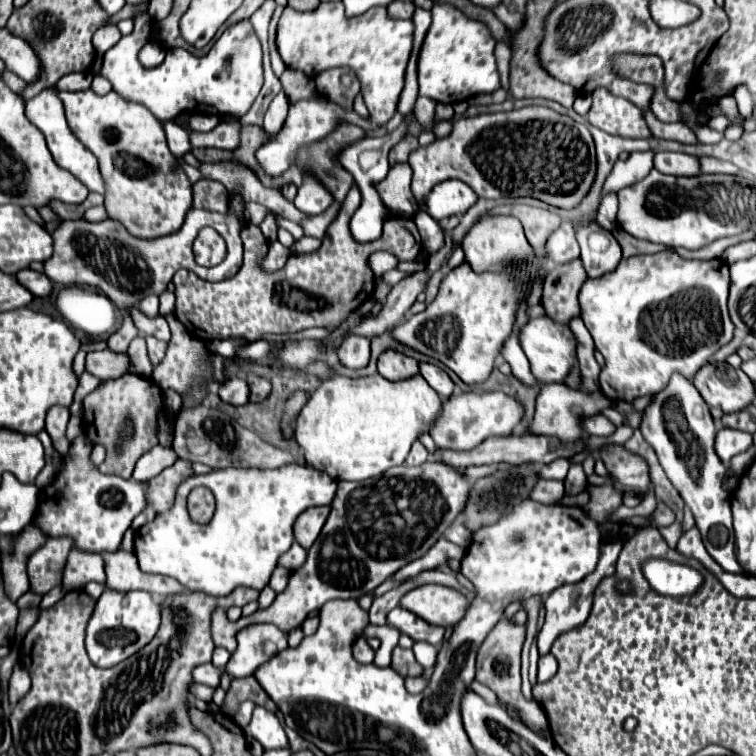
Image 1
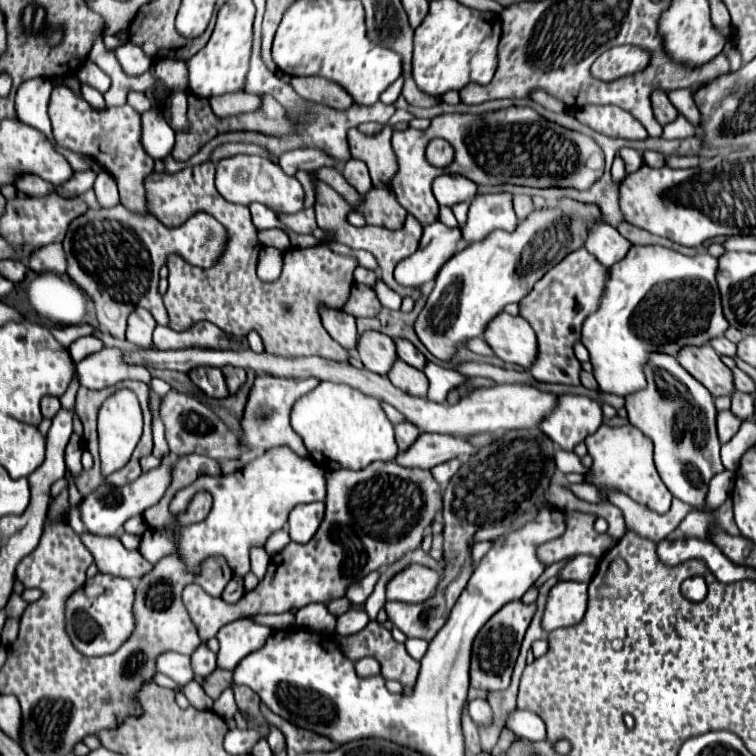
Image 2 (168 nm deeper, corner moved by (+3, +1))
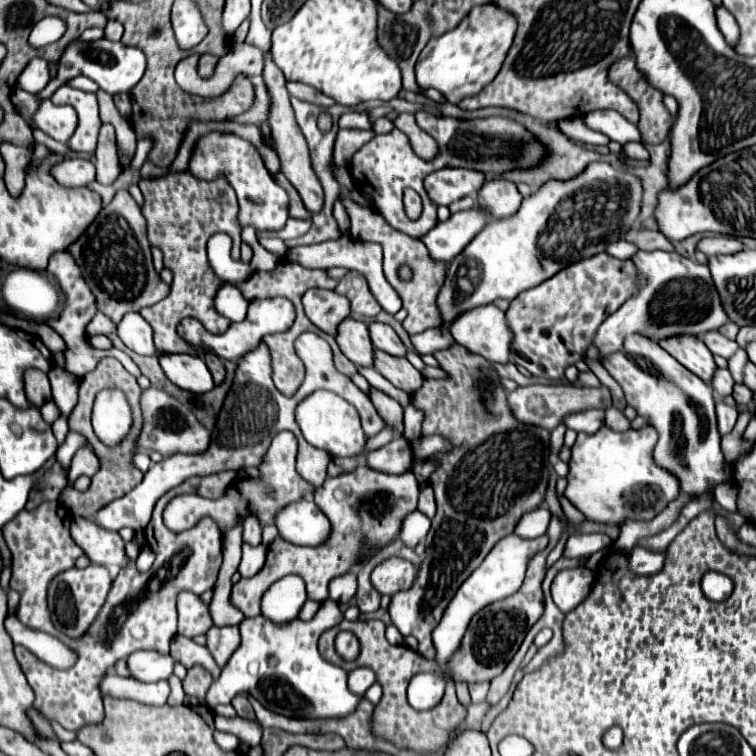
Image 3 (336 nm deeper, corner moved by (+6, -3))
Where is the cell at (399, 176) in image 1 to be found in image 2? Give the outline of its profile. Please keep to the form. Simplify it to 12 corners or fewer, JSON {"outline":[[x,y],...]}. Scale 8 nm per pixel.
{"outline":[[389,125],[373,137],[349,131],[351,157],[365,161],[373,187],[399,171]]}

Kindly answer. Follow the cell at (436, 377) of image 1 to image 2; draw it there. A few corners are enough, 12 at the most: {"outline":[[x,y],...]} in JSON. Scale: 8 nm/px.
{"outline":[[395,339],[399,357],[415,367],[425,369],[425,355],[409,341]]}

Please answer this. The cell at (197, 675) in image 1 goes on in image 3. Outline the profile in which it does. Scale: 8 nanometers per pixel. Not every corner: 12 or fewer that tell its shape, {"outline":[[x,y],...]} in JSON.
{"outline":[[134,651],[126,659],[130,675],[140,681],[168,679],[170,655]]}

